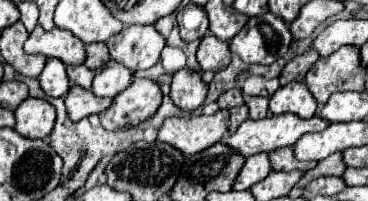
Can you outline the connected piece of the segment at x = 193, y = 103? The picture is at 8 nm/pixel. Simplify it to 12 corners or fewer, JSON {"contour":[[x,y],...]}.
{"contour":[[191,68],[171,80],[171,100],[181,110],[197,110],[207,84]]}

